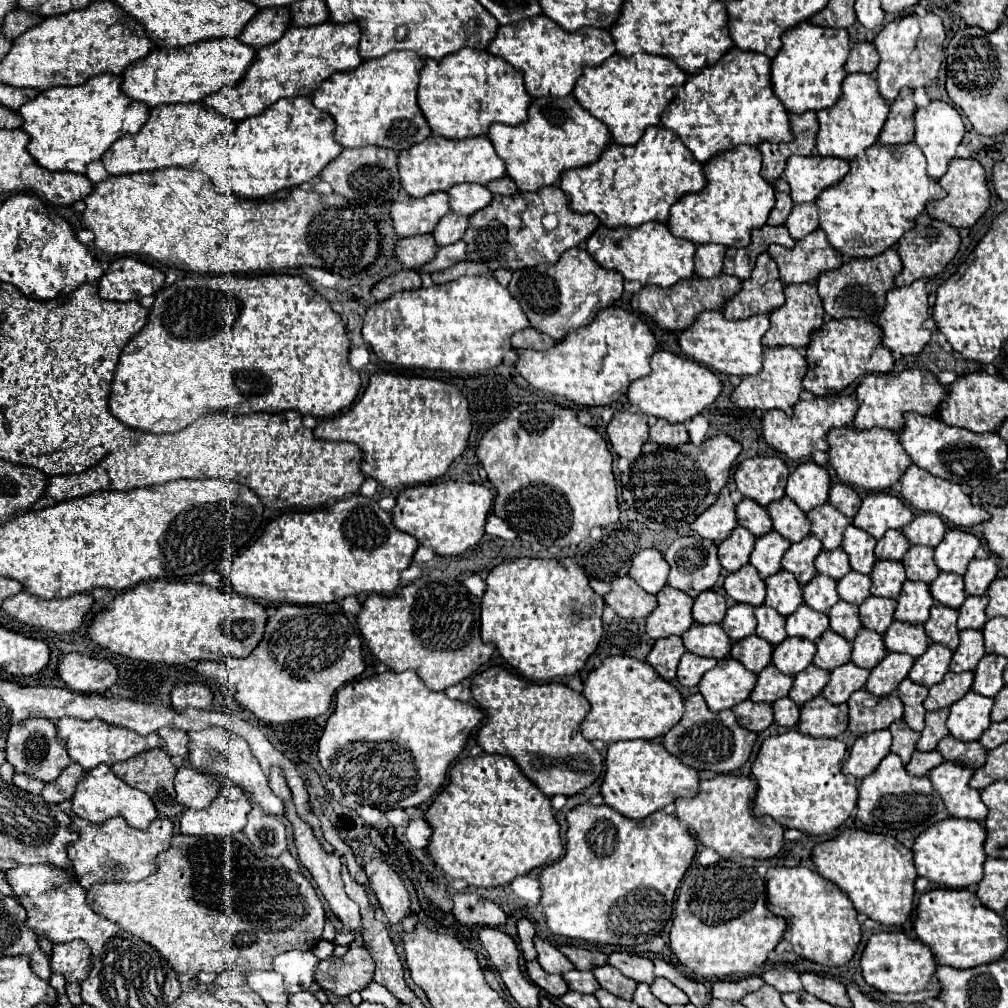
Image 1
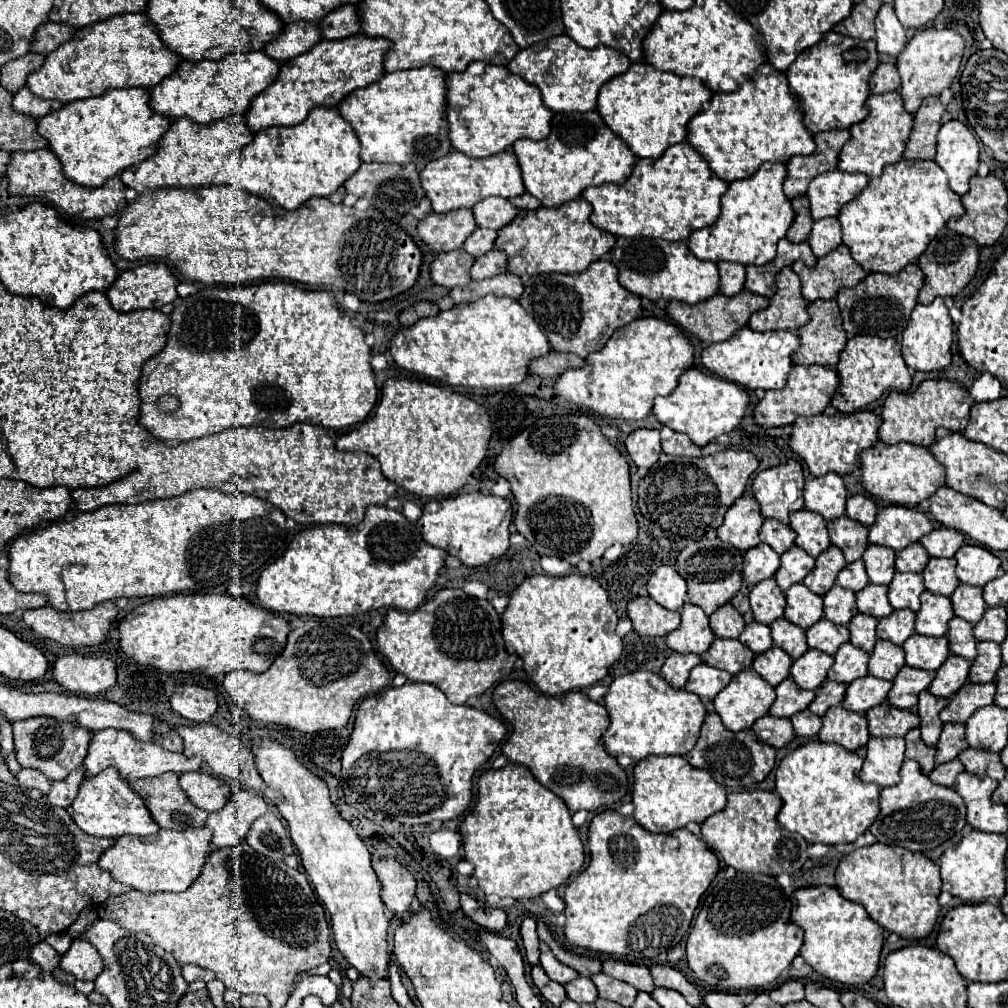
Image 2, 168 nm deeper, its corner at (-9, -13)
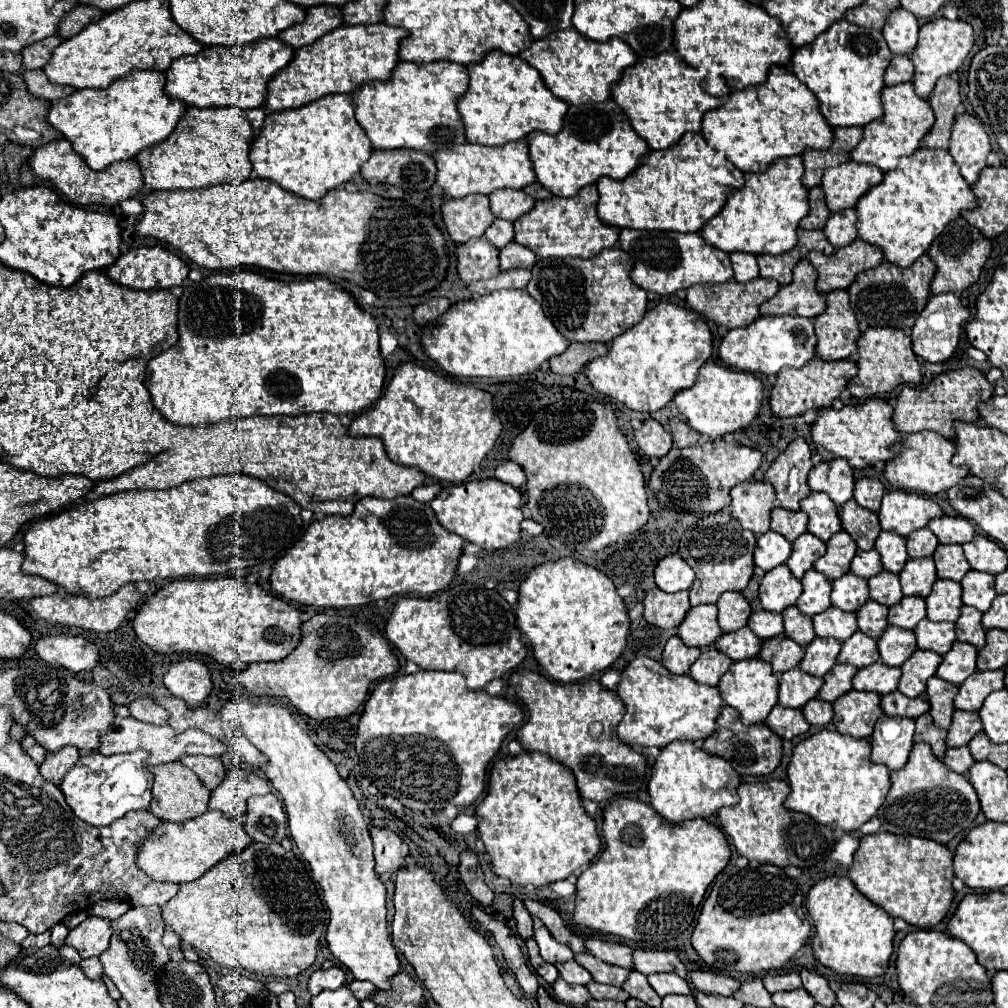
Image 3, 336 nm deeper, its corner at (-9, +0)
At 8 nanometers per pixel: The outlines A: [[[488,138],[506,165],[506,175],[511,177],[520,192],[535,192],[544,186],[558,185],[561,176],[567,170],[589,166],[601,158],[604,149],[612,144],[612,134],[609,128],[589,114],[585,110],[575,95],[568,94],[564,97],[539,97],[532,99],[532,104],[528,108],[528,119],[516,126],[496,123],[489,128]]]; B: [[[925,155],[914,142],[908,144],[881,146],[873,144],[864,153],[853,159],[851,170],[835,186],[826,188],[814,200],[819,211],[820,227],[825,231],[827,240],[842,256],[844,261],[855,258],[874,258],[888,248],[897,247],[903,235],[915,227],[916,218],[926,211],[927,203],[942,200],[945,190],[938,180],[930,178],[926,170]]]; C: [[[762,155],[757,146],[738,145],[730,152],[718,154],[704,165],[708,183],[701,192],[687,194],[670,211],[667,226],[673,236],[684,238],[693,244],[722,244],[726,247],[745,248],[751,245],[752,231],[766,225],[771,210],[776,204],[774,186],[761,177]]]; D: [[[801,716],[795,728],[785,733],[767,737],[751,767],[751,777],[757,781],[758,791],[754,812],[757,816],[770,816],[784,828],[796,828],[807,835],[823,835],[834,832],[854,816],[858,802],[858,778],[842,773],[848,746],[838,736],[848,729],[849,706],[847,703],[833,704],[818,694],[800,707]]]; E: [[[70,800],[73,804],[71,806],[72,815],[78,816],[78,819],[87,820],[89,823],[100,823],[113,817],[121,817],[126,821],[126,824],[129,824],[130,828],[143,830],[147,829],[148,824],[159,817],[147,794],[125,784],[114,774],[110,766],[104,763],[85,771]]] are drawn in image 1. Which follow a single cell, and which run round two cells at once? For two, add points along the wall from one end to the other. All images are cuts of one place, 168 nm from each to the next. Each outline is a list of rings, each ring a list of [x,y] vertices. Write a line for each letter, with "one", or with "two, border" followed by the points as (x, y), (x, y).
A: one
B: one
C: one
D: two, border (795, 728), (803, 733), (814, 736), (836, 738)
E: one

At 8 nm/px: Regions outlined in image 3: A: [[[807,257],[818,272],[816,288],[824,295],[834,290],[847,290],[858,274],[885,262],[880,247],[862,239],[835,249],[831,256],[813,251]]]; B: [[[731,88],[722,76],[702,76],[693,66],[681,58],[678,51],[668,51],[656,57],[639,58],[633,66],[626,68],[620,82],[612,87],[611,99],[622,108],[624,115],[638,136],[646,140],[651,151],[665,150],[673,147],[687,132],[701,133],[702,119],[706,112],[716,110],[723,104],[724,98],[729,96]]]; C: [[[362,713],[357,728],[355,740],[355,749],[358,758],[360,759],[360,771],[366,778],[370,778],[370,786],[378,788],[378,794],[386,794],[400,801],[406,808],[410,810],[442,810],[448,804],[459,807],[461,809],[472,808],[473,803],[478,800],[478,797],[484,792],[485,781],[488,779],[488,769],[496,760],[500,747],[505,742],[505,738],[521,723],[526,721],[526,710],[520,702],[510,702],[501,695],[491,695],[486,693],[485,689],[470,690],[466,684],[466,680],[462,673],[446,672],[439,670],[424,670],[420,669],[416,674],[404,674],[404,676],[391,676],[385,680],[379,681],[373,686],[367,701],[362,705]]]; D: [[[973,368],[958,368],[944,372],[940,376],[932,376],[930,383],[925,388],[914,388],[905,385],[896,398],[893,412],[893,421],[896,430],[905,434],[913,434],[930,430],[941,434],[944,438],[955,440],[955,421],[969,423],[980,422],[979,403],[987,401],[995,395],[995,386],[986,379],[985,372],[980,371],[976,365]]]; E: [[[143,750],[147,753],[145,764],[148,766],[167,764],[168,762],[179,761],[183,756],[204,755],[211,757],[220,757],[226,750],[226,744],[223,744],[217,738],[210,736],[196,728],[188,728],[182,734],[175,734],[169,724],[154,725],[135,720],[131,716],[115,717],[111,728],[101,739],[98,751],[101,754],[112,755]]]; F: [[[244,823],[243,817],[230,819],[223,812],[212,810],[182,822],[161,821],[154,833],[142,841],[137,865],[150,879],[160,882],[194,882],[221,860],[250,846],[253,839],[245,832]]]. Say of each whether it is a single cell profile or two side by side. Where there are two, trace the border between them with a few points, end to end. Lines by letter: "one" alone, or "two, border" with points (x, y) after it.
A: one
B: one
C: one
D: one
E: one
F: one

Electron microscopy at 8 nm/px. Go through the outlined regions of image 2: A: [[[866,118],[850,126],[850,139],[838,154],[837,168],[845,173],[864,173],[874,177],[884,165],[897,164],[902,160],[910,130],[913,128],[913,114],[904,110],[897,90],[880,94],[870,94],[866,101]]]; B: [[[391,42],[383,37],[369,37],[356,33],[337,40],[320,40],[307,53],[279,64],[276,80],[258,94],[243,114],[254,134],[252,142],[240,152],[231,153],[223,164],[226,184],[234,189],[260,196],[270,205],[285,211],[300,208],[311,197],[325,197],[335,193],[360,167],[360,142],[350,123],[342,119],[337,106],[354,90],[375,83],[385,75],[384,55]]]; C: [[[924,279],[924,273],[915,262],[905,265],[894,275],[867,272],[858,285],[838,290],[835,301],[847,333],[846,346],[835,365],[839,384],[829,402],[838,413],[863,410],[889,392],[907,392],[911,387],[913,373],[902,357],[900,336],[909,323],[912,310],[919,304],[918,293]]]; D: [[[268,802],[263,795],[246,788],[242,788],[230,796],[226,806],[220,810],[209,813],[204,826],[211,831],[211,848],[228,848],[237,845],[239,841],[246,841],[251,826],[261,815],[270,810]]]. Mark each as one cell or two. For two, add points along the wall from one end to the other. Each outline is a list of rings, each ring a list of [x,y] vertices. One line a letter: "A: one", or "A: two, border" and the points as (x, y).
A: one
B: two, border (336, 107), (314, 106), (300, 122), (289, 125), (269, 126), (258, 130), (254, 134)
C: two, border (847, 338), (856, 334), (870, 334), (884, 339), (889, 337), (899, 339)
D: one

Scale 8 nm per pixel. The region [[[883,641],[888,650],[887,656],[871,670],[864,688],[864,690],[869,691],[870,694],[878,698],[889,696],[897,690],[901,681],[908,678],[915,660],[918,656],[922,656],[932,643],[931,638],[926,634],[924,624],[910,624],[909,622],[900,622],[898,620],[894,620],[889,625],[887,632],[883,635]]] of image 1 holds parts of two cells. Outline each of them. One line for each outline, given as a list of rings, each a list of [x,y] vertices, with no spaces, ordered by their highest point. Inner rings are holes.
[[[898,620],[889,625],[883,641],[888,652],[910,654],[916,659],[922,656],[932,643],[924,624],[910,624]]]
[[[888,652],[887,656],[871,670],[864,690],[881,698],[894,693],[901,681],[908,678],[916,658],[905,653]]]

